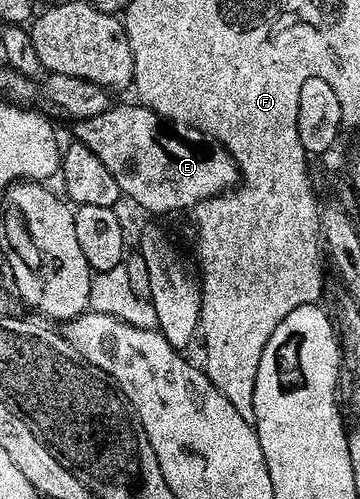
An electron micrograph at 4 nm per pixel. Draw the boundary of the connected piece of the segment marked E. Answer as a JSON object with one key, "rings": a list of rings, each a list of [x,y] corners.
{"rings":[[[141,103],[111,107],[104,115],[96,115],[96,119],[77,122],[77,144],[88,147],[108,171],[112,171],[112,179],[120,183],[123,198],[140,203],[152,215],[158,213],[178,213],[181,209],[193,210],[201,201],[226,195],[239,184],[240,174],[234,157],[223,145],[207,137],[199,129],[187,125],[175,125],[164,121],[152,110]]]}

